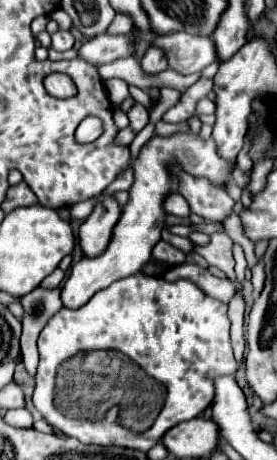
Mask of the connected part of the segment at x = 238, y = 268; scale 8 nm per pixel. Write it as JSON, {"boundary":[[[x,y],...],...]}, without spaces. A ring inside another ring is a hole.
{"boundary":[[[234,244],[233,256],[236,262],[235,267],[234,267],[236,278],[237,278],[238,283],[241,285],[242,282],[245,280],[247,261],[245,258],[243,248],[239,244]]]}

